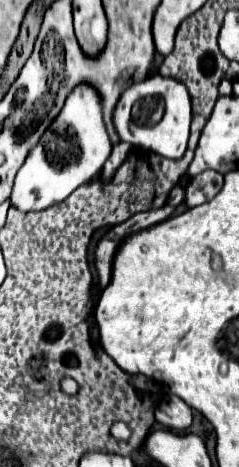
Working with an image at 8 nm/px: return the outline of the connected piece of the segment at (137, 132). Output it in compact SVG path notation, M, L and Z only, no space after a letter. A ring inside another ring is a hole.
M150 76L138 84L132 84L118 100L116 108L114 108L114 114L112 114L112 120L114 120L114 128L116 128L116 134L120 138L120 142L126 142L126 144L132 144L134 148L142 146L144 150L150 150L150 152L156 152L164 158L182 158L184 152L186 152L186 144L188 144L188 132L190 132L190 118L192 118L192 112L190 112L190 96L188 96L188 90L182 82L174 80L174 78L162 78L162 76ZM146 96L160 96L164 102L166 102L166 108L164 108L164 116L158 124L154 126L138 126L134 120L132 120L132 106L146 98Z

